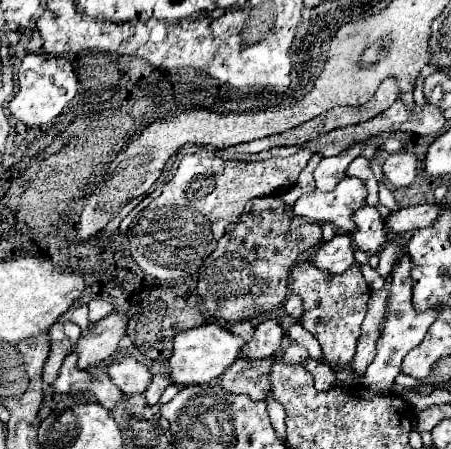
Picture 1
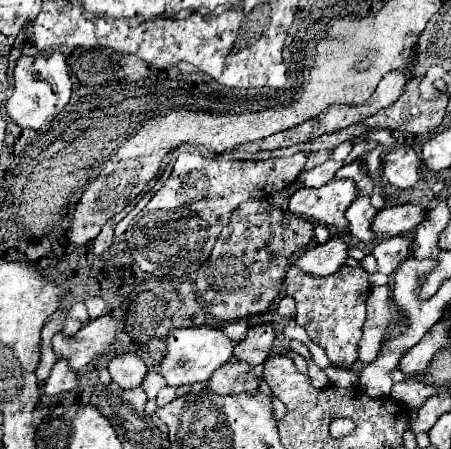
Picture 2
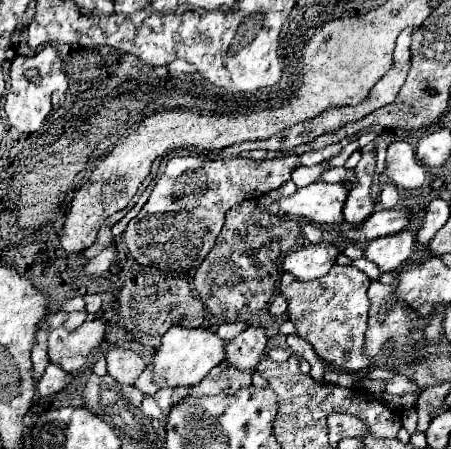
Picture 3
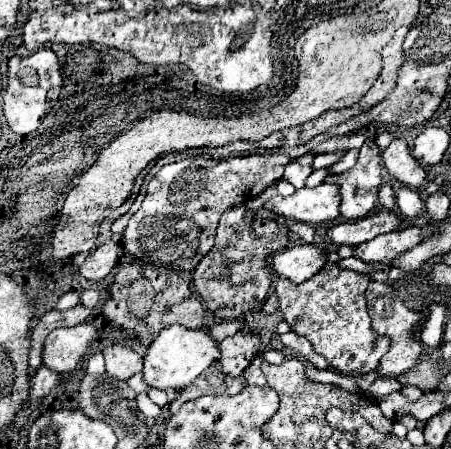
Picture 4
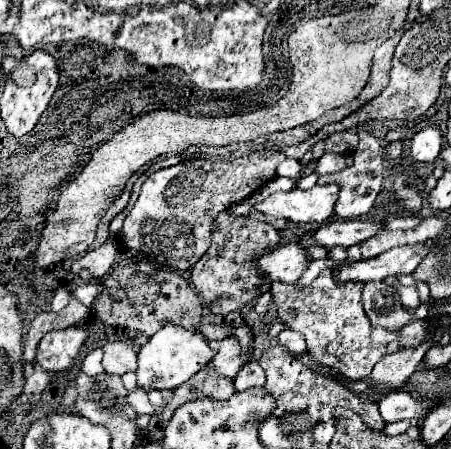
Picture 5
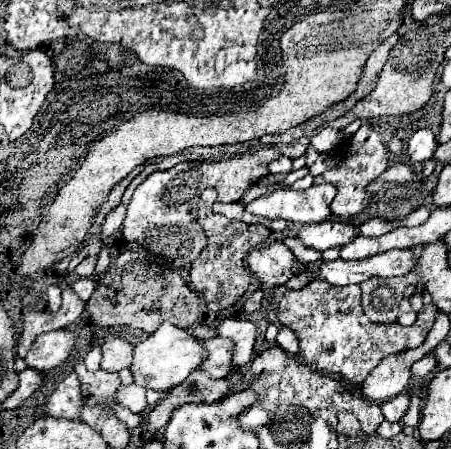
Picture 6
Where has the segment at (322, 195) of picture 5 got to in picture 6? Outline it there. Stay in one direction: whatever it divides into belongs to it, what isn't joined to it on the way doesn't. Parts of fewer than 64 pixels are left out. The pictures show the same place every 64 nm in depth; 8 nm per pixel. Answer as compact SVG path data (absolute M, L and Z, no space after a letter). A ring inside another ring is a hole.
M314 184L302 192L296 192L292 188L280 188L248 202L244 210L270 220L282 218L300 224L316 224L330 216L328 204L334 196L334 184Z

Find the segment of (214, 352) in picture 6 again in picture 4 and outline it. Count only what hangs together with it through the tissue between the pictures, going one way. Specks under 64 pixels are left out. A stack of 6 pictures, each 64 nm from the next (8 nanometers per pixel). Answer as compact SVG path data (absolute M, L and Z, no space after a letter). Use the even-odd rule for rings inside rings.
M238 332L222 342L218 342L220 358L218 364L226 376L240 376L244 368L252 362L260 346L260 340L254 332Z

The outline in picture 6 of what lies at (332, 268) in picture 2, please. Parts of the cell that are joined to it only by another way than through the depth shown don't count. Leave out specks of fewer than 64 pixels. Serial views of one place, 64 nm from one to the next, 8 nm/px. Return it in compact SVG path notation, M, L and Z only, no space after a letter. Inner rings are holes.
M272 242L250 250L246 266L264 286L278 286L292 278L292 256L292 250L282 242Z

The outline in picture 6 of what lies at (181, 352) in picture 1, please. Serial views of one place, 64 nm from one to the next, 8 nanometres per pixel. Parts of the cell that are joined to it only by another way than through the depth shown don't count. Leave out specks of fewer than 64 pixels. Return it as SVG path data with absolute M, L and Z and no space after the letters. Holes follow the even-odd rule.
M164 322L154 334L150 334L144 342L134 346L134 360L132 360L130 372L134 376L134 384L164 392L180 384L192 370L196 370L202 364L202 360L204 360L202 342L196 340L190 334L190 330Z

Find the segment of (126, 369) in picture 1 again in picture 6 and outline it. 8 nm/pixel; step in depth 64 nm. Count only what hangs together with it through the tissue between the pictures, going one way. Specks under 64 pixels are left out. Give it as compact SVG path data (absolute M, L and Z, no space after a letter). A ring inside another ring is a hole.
M112 338L102 344L102 368L108 372L118 372L130 368L132 364L132 344L124 338Z

